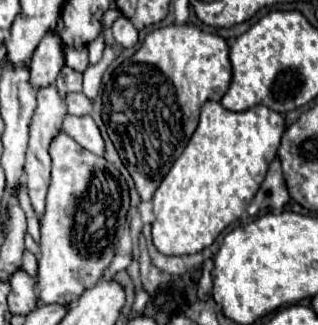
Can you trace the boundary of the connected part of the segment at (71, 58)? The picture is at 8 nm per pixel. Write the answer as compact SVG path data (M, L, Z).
M72 47L64 49L64 59L66 59L66 67L72 67L78 73L84 73L88 67L88 49L76 51Z

